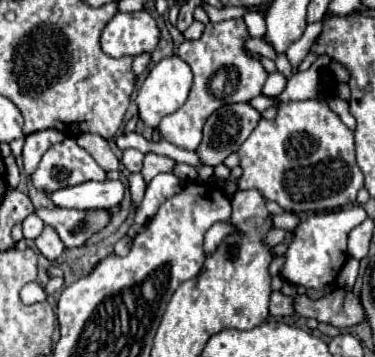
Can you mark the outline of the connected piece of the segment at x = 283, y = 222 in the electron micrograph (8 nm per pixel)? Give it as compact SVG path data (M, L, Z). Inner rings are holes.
M280 213L280 215L270 215L270 221L274 227L280 227L280 229L294 229L298 223L300 223L300 217L294 215L294 213Z

